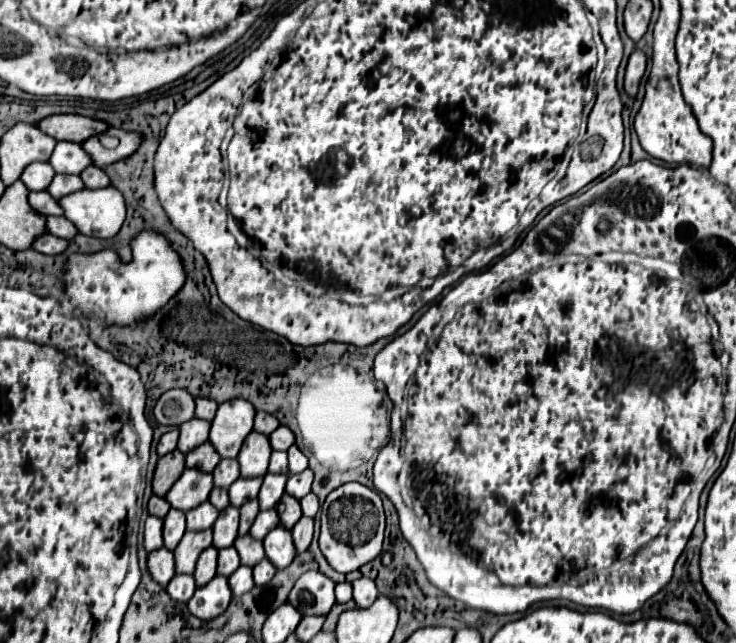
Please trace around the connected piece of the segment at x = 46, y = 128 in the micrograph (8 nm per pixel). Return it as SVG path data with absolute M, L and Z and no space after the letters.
M52 115L40 125L40 129L50 137L58 141L74 141L74 143L84 143L86 139L104 133L108 127L110 125L104 121L82 117L82 115Z

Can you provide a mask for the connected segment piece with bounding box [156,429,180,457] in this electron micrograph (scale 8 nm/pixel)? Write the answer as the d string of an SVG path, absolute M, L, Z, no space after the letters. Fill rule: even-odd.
M178 429L168 431L168 433L164 433L164 435L162 435L162 439L160 439L158 447L156 447L156 451L158 451L158 455L160 455L160 457L176 449L176 445L178 445L178 435L180 435L180 433L178 433Z

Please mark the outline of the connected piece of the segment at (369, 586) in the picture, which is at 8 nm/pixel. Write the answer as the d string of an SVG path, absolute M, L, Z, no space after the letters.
M360 577L360 579L352 581L352 587L354 587L354 601L358 607L368 607L378 597L376 583L368 577Z

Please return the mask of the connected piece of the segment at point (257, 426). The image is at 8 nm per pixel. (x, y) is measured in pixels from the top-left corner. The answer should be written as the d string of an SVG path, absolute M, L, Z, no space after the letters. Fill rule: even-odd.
M258 411L256 413L256 419L254 419L254 431L258 433L264 433L264 435L270 435L274 429L278 429L278 419L270 413L264 413L264 411Z

